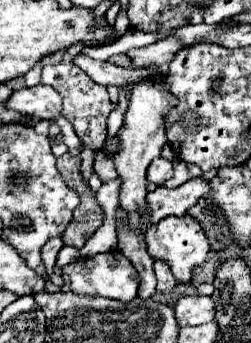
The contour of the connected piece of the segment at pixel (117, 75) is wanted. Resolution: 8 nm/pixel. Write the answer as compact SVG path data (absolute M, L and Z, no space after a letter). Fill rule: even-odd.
M79 52L71 58L71 62L75 66L79 66L87 76L91 76L97 84L103 84L103 86L125 86L125 90L129 90L129 86L133 82L139 82L147 76L159 76L161 72L153 68L153 72L149 72L149 68L141 68L141 70L127 70L127 68L121 68L121 66L115 66L115 64L109 64L109 62L99 62L99 60L93 60L89 58L87 54Z

